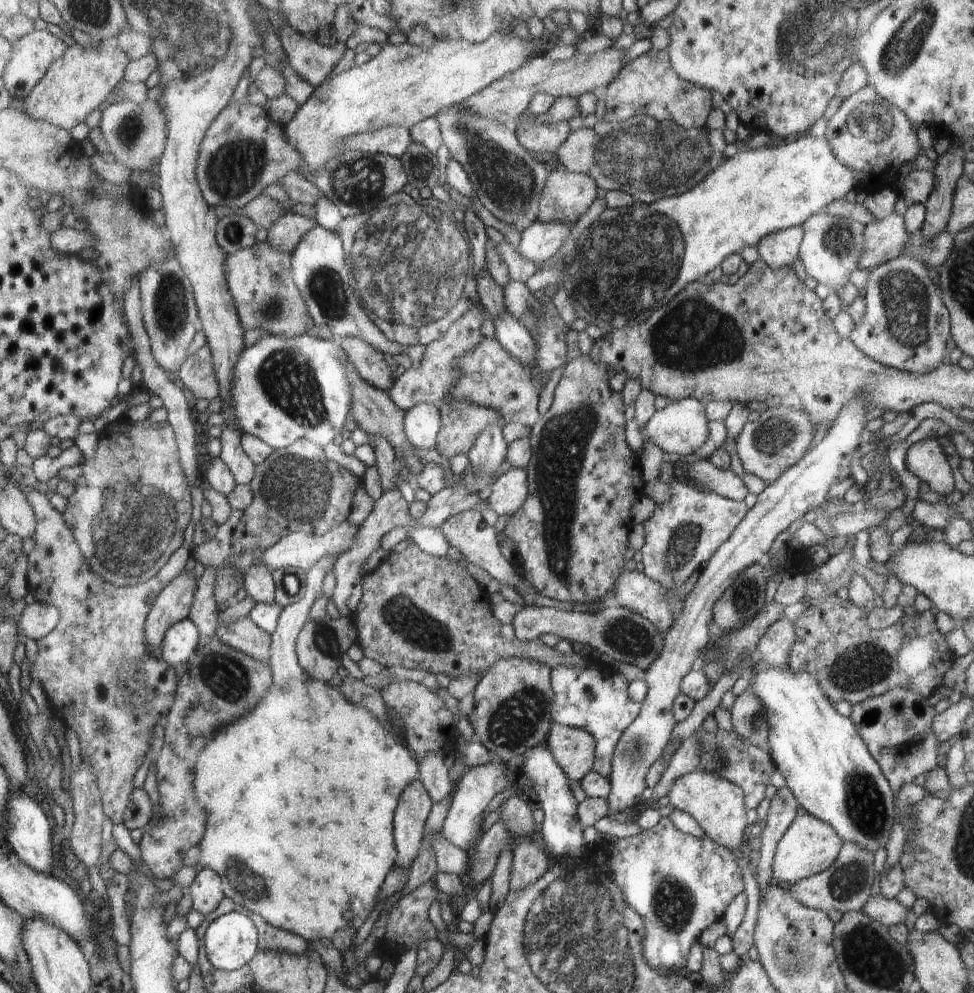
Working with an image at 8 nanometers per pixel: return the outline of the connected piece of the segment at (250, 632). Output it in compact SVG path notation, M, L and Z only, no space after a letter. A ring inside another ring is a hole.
M248 615L232 624L222 624L217 636L254 660L270 660L271 635L256 626Z

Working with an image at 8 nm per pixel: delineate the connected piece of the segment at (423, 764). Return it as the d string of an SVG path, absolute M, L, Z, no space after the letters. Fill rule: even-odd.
M430 754L417 763L420 765L419 780L430 794L433 804L438 804L448 796L452 796L454 786L450 783L448 759Z

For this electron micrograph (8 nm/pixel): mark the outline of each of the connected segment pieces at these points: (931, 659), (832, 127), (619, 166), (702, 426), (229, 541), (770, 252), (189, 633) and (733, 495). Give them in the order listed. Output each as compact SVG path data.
M836 593L830 594L818 605L810 605L802 612L800 618L793 622L796 626L796 643L789 656L789 668L797 672L812 673L832 704L846 701L850 705L856 705L884 695L895 687L910 689L930 698L945 686L945 675L953 666L954 656L945 636L939 632L937 617L928 611L913 616L904 614L893 626L871 630L867 626L867 616L868 614L854 602L840 599Z
M870 85L843 100L838 111L827 120L825 138L836 159L857 173L860 187L872 191L893 185L900 166L922 154L917 134L912 131L911 123L905 115L878 96Z
M641 114L622 122L603 119L593 128L574 130L555 153L569 172L592 176L598 188L606 191L622 190L633 199L649 195L653 196L653 200L685 194L709 176L710 172L714 172L714 168L722 167L727 160L726 152L722 152L722 148L710 140L706 124L702 128L684 129L670 120L656 121Z
M686 398L680 402L672 402L662 410L656 410L644 424L642 436L644 440L648 438L652 444L658 446L662 453L676 453L682 457L689 453L696 454L700 450L700 446L706 442L710 434L708 424L710 422L706 417L704 404L694 398Z
M302 438L292 442L284 449L274 449L262 464L256 465L254 478L252 478L248 490L254 496L252 504L243 512L235 511L228 523L220 526L216 538L212 538L206 544L196 548L194 557L205 567L212 566L219 570L228 560L232 559L232 556L240 556L242 552L250 552L250 550L266 550L266 548L274 546L280 538L294 532L324 536L326 532L340 526L348 518L352 500L354 500L354 492L358 490L358 476L350 474L346 468L340 468L338 464L327 460L323 448Z
M801 226L772 232L757 243L759 260L772 269L791 266L799 257L799 247L803 238Z
M188 618L166 634L160 654L175 668L178 664L190 662L199 652L198 648L200 648L200 628L192 618Z
M700 460L692 468L684 466L681 474L707 490L732 501L745 501L749 494L743 480L729 469L717 468L709 460Z

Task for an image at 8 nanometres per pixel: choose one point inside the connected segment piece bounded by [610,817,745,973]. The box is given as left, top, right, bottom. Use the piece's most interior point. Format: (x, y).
(678, 884)

